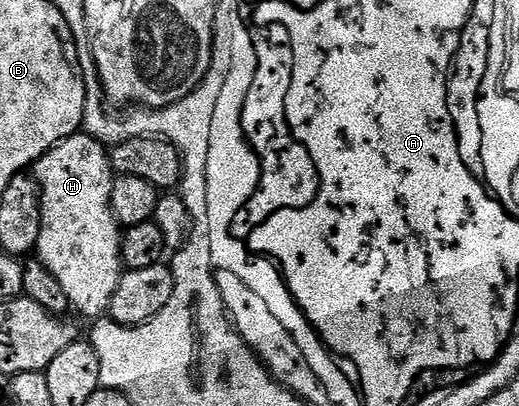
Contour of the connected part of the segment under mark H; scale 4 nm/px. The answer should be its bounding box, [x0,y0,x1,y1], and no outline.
[32,134,124,317]

